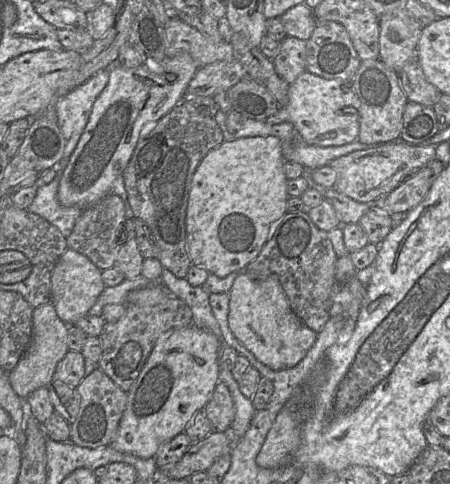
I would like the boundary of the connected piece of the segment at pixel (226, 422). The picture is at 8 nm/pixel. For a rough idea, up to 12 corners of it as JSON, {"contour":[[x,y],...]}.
{"contour":[[217,383],[203,411],[213,430],[229,431],[235,418],[230,391]]}

